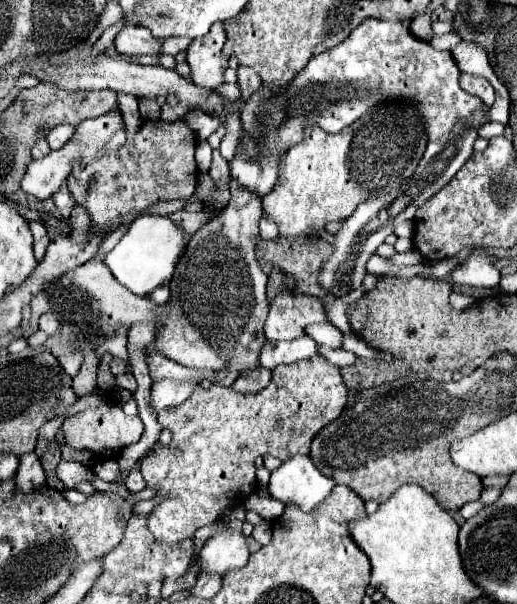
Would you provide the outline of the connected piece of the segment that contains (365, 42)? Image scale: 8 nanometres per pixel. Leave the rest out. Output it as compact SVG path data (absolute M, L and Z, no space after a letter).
M364 20L344 42L310 58L308 66L292 80L286 92L290 118L280 128L282 152L278 152L278 160L290 144L302 138L306 128L318 124L326 132L340 132L380 100L396 96L418 104L418 112L428 126L428 138L436 140L450 132L458 120L470 118L474 110L484 108L482 100L458 86L458 76L460 70L450 52L434 50L398 20Z

